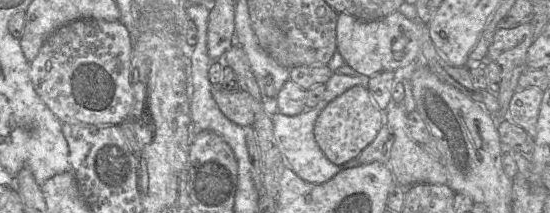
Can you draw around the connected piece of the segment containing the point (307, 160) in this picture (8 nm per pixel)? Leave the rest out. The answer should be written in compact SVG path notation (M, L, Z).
M317 104L314 108L304 110L295 116L287 116L281 113L275 113L271 116L274 135L278 148L290 165L290 169L302 180L322 184L330 180L340 171L360 165L358 157L353 158L342 165L333 164L324 155L314 137L314 124L320 112L326 107L326 104Z

